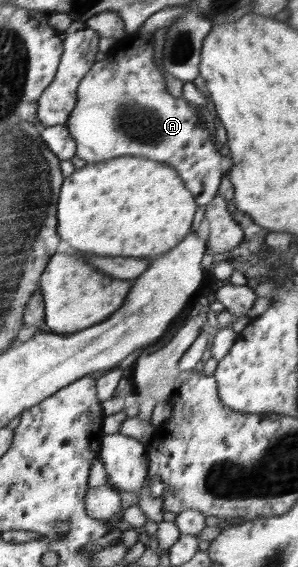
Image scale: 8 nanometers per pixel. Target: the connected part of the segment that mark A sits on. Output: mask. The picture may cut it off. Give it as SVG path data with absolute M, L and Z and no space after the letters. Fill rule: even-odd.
M139 31L121 33L106 54L106 58L95 62L79 83L75 108L65 124L76 142L76 155L88 163L132 155L170 164L180 175L184 175L184 183L192 187L190 191L199 204L206 206L218 193L220 179L224 177L222 161L226 161L226 157L214 149L208 125L200 123L201 119L198 119L196 109L188 105L189 101L184 96L176 98L168 93L162 77L165 69L158 67L154 61L153 35L142 35Z

